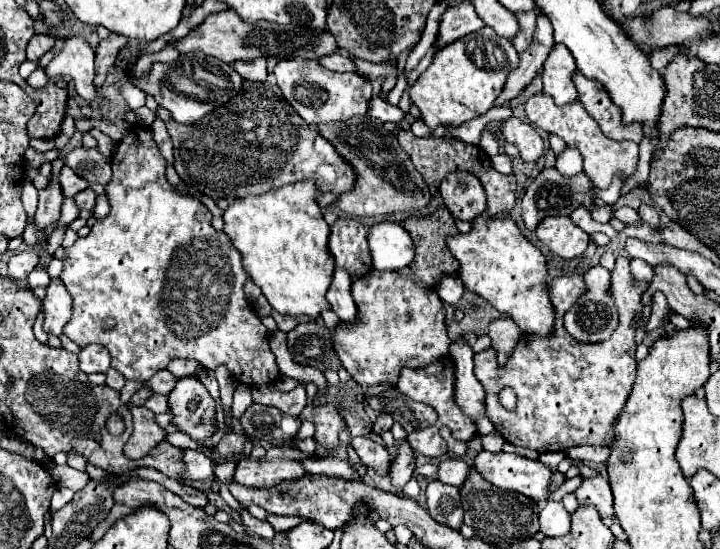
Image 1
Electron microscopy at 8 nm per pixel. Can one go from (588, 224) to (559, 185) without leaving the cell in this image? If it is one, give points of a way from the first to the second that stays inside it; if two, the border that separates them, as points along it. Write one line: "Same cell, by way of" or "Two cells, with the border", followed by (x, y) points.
Two cells, with the border (569, 217), (577, 208), (584, 208), (585, 210), (588, 210), (591, 213)

